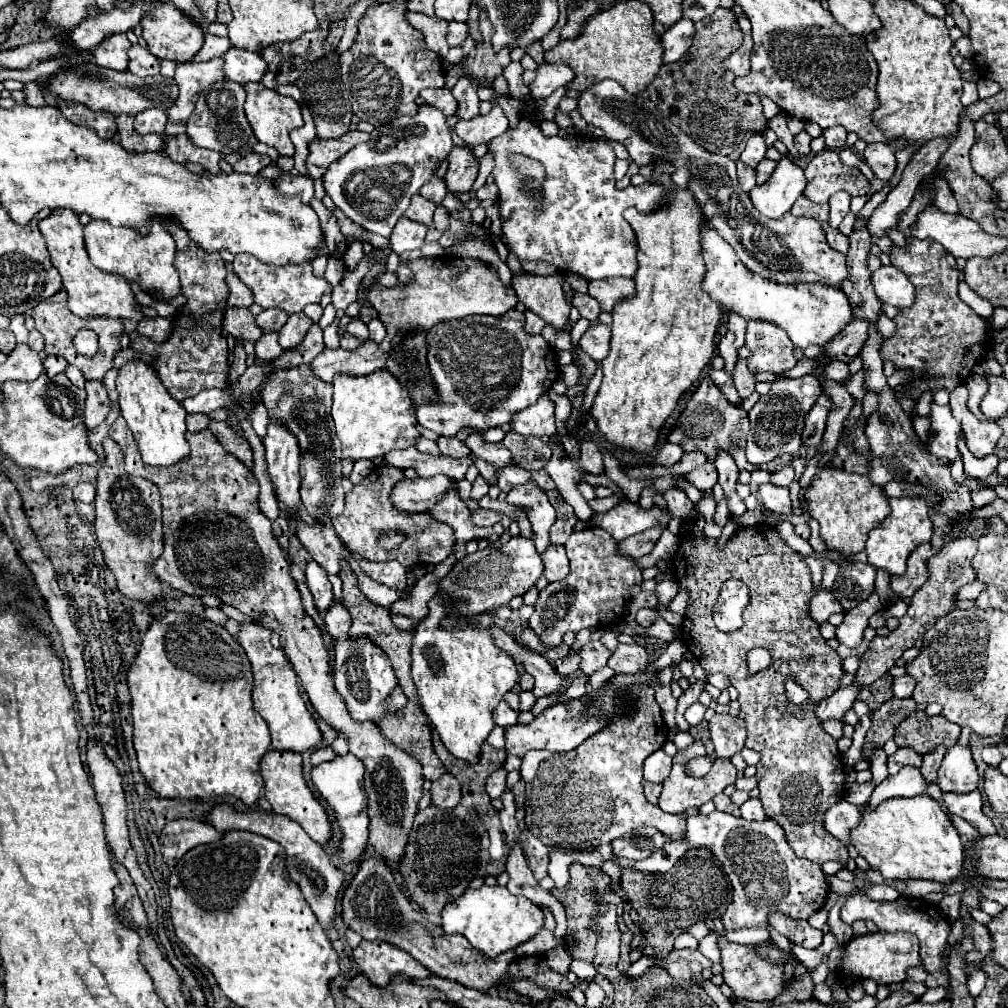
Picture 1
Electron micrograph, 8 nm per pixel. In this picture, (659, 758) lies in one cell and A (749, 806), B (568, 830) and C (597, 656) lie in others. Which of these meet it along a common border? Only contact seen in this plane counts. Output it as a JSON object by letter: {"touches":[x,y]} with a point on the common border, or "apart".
{"A":"apart","B":{"touches":[645,759]},"C":"apart"}

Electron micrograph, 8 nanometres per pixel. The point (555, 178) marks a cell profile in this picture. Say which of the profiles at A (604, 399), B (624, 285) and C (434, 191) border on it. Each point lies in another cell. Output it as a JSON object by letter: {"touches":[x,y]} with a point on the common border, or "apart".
{"A":{"touches":[645,213]},"B":{"touches":[610,276]},"C":"apart"}

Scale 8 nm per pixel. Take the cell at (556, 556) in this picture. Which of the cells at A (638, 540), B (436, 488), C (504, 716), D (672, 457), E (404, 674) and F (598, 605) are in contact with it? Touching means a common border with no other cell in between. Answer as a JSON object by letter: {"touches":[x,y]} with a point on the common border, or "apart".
{"A":"apart","B":"apart","C":"apart","D":"apart","E":"apart","F":{"touches":[568,565]}}

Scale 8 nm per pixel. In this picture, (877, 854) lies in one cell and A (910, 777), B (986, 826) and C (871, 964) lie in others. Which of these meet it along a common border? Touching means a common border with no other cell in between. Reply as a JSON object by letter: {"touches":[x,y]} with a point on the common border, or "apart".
{"A":{"touches":[893,797]},"B":{"touches":[942,807]},"C":"apart"}

